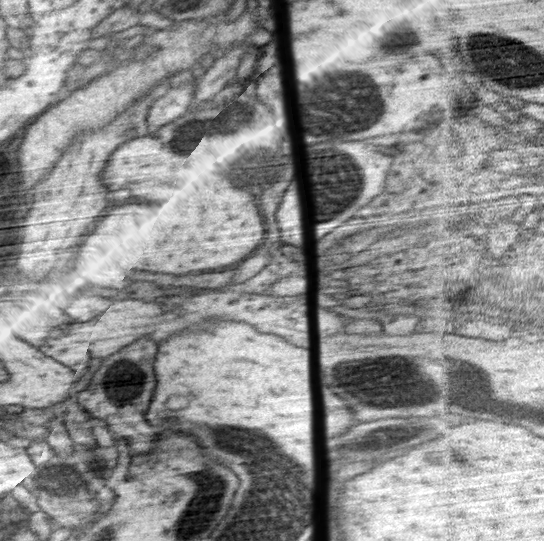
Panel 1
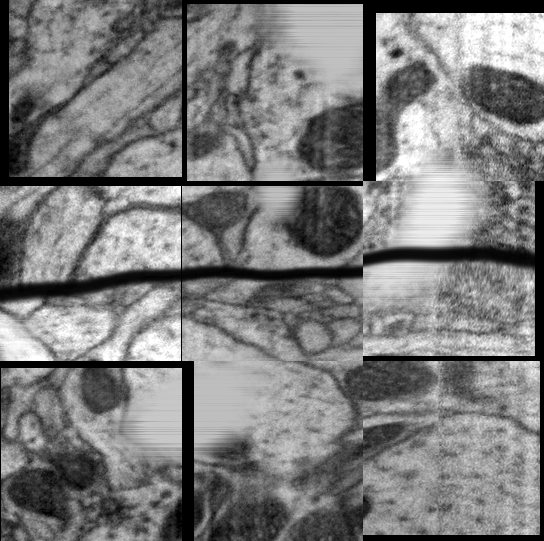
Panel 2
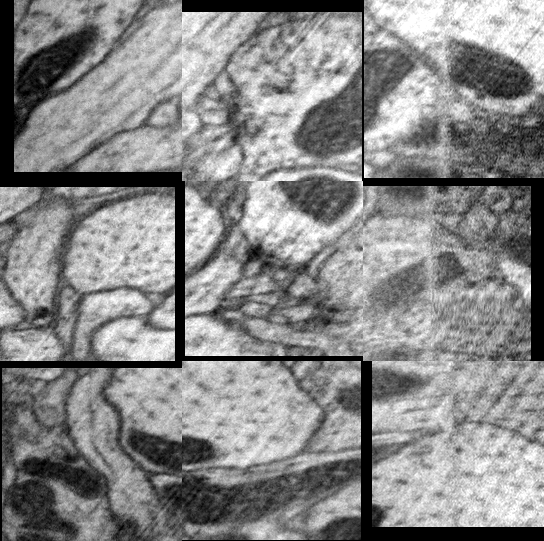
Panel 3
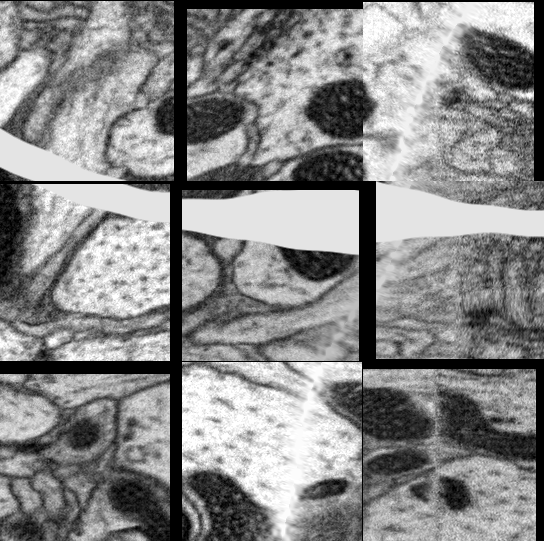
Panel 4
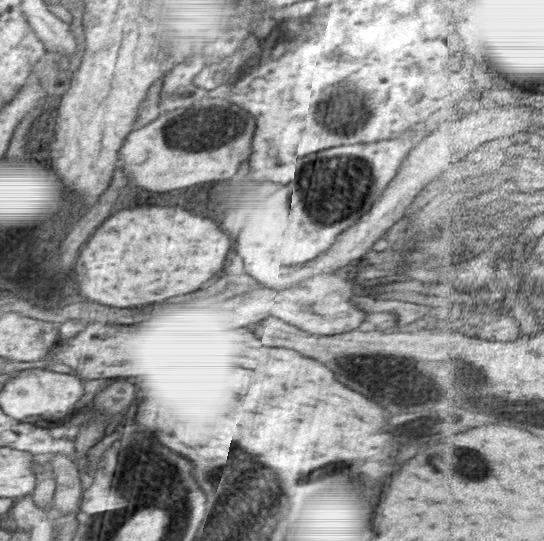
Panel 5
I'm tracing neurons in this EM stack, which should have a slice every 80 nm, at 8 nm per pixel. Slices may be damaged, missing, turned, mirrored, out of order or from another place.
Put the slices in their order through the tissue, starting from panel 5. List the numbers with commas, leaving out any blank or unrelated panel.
5, 4, 1, 2, 3

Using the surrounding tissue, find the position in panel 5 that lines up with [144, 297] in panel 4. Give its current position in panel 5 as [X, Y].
[157, 287]

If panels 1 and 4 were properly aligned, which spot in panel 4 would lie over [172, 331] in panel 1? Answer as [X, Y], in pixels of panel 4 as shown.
[129, 382]

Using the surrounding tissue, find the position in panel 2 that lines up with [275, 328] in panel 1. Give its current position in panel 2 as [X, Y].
[244, 338]

